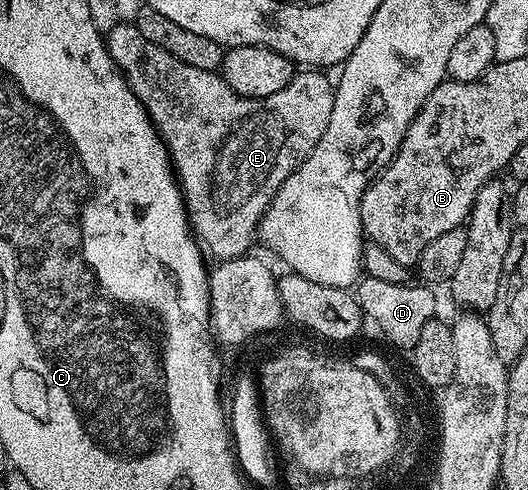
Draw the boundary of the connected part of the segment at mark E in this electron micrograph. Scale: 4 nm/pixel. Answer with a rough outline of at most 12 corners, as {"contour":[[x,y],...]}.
{"contour":[[134,23],[106,32],[200,251],[242,259],[335,100],[303,69],[240,99]]}

